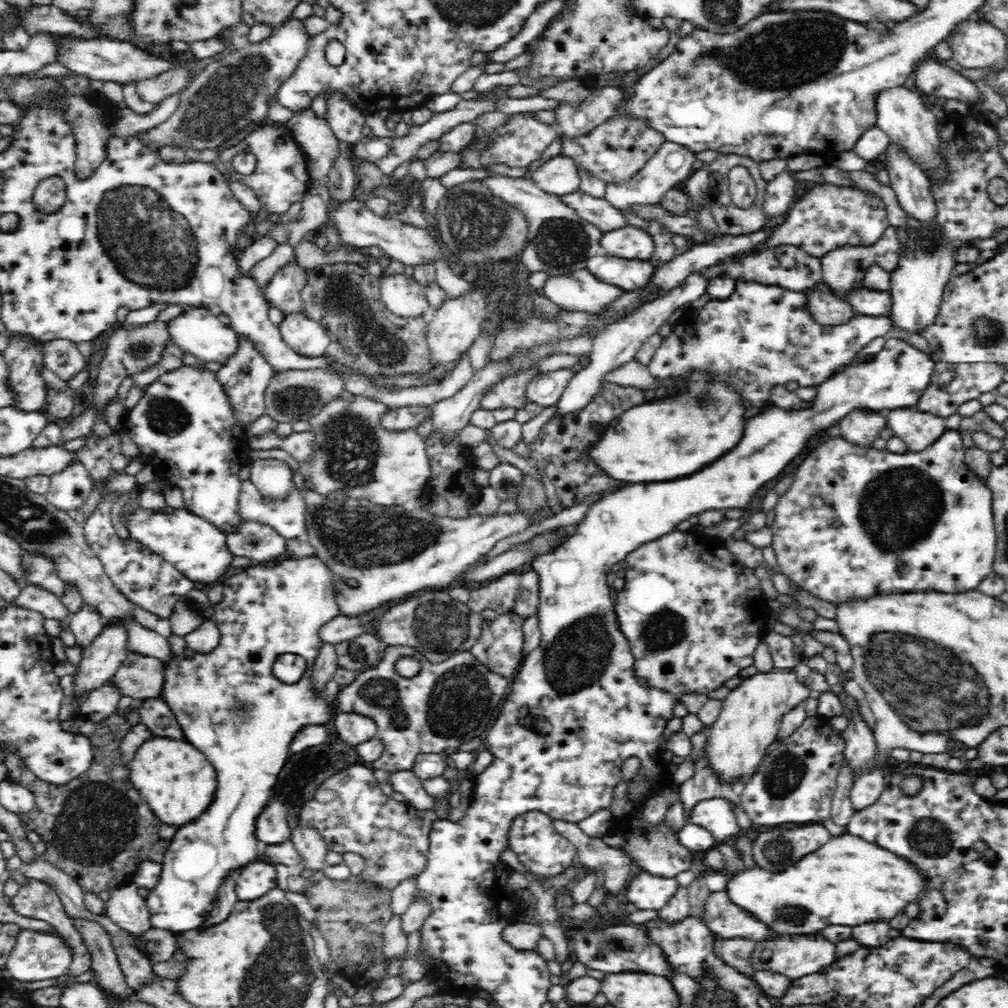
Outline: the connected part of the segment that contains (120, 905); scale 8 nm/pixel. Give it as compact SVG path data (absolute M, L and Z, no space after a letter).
M134 882L110 890L106 909L112 922L128 933L140 935L153 927L148 902L140 896Z

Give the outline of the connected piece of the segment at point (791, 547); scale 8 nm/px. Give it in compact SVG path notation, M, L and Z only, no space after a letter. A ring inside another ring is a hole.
M946 429L937 439L934 439L934 442L928 443L920 450L906 449L899 453L887 448L878 450L870 445L864 446L850 442L838 432L828 433L818 446L810 449L810 454L799 465L794 476L794 483L778 499L773 510L775 521L772 522L771 527L775 537L771 546L775 550L777 562L782 568L781 573L785 578L790 578L810 595L837 607L885 594L902 594L902 592L918 592L918 590L938 590L951 593L976 589L979 582L993 570L996 533L992 504L992 490L987 486L986 478L978 475L966 463L966 449L962 446L959 431Z

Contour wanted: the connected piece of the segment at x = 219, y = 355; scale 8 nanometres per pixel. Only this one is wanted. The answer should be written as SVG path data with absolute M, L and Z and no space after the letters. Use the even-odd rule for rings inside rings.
M186 307L177 315L170 317L165 322L165 327L171 342L174 342L182 352L191 353L200 362L218 361L224 364L225 358L236 348L237 333L230 326L224 325L218 318L218 312L212 311L210 307Z

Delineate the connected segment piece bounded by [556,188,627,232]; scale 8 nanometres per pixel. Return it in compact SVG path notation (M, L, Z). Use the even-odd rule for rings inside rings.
M576 189L568 194L558 195L558 203L574 210L574 213L584 221L590 222L601 232L604 230L614 230L626 224L621 210L616 209L608 203L603 196L593 196L587 194L584 189Z

